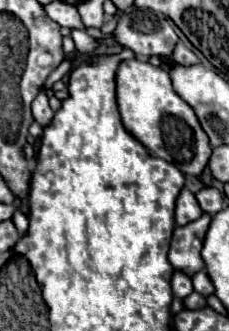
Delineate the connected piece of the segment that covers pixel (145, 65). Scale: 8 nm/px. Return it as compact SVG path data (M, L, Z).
M139 59L121 61L117 67L117 103L123 127L149 153L175 165L185 175L201 175L211 157L209 139L195 111L173 91L171 77L163 67Z

